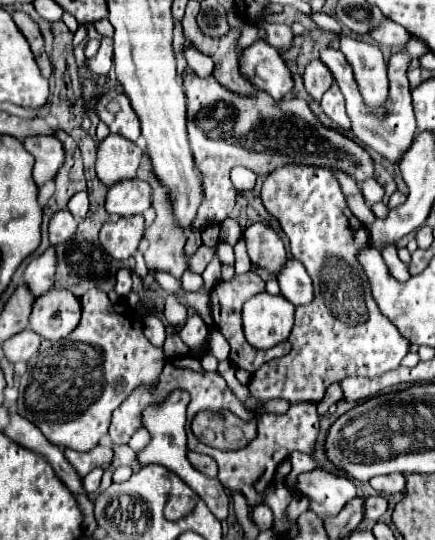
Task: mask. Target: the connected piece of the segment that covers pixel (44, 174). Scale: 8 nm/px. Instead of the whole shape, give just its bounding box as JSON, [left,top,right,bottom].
[24,135,64,185]

